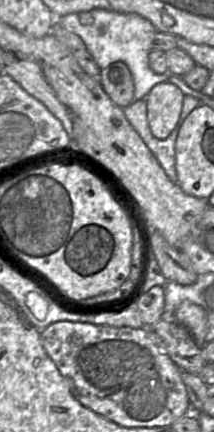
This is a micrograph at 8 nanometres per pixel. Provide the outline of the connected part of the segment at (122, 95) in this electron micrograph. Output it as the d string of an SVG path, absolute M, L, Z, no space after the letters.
M117 61L101 70L100 85L120 108L125 108L134 101L134 81L124 62Z

